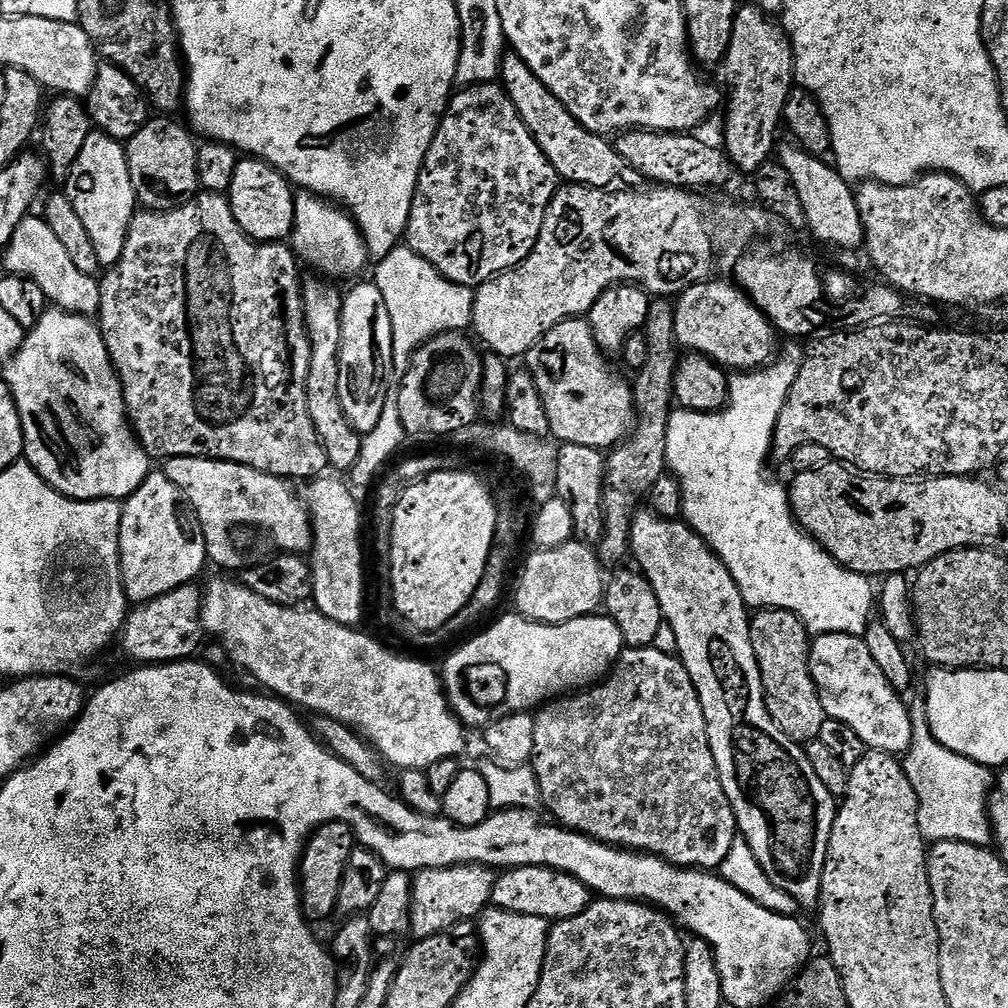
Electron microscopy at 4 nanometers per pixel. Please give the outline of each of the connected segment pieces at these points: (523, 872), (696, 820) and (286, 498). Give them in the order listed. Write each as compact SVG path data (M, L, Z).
M530 866L501 871L492 888L491 903L507 912L537 916L555 922L582 914L582 910L586 910L593 899L593 893L585 884L578 882L578 878L553 868Z
M654 646L647 648L625 647L612 671L603 680L583 689L573 691L571 694L553 698L535 713L534 750L530 767L537 778L540 791L541 805L546 809L547 815L555 823L571 828L574 832L582 832L593 840L600 840L617 848L626 848L633 852L647 852L649 856L660 856L680 868L703 869L707 860L720 862L724 859L726 849L734 846L738 839L736 815L722 790L722 782L716 773L714 754L710 750L710 738L706 718L702 714L702 702L694 690L694 682L690 682L690 674L686 674L683 664L671 652L663 652Z
M171 456L163 461L162 470L196 511L213 565L251 569L273 554L309 551L308 506L299 495L296 497L292 489L295 487L285 477L271 476L229 460L207 460L205 456Z

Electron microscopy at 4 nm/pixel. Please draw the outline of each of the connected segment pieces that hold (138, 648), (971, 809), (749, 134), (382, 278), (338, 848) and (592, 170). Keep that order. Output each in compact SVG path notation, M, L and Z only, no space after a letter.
M195 583L184 584L180 588L170 590L158 598L149 600L146 604L137 604L127 613L122 627L122 640L124 636L124 652L130 659L136 660L137 665L167 664L173 660L187 660L197 655L196 647L202 637L200 622L200 602L202 592Z
M918 698L915 704L911 703L909 712L912 724L911 746L905 753L901 764L903 772L914 787L915 797L918 798L918 824L924 840L930 844L946 840L962 841L980 847L991 845L994 840L991 820L988 816L988 797L991 796L994 784L991 771L972 759L964 758L955 754L954 751L947 750L946 746L942 746L933 738L932 732L929 730L928 715L923 699Z
M748 2L748 4L741 3L737 7L734 14L734 26L732 27L732 33L730 34L730 46L726 50L724 59L722 61L722 69L724 68L724 84L726 89L726 108L728 104L728 113L724 116L724 142L722 141L722 148L727 153L729 160L731 161L733 169L739 170L740 168L748 174L754 174L761 168L763 164L769 163L771 154L773 155L774 149L777 147L778 139L776 140L776 131L781 131L782 117L784 115L784 107L786 106L786 98L792 93L794 87L794 73L792 70L792 43L788 41L788 34L784 31L783 27L779 23L776 24L769 13L763 12L761 8L757 8L755 3Z
M397 246L386 258L377 261L375 267L372 282L376 285L379 293L382 294L383 301L386 302L388 326L392 330L392 340L390 336L390 364L392 368L399 370L402 375L408 372L411 358L420 345L427 343L443 332L463 331L471 327L475 291L464 284L450 282L441 275L432 263L426 262L412 249L403 250Z
M331 820L320 825L307 837L304 854L300 857L298 883L302 889L302 907L309 921L328 920L332 912L337 911L338 890L342 886L342 874L346 862L350 862L352 849L357 847L358 840L352 827L340 820Z
M505 51L498 80L508 95L508 100L514 102L514 110L518 110L522 122L526 122L526 130L530 130L534 142L538 142L542 154L546 154L550 166L554 166L561 181L609 190L617 186L632 190L641 183L638 170L634 170L634 166L626 162L619 147L615 143L612 145L611 139L586 130L586 126L578 123L574 114L570 114L570 110L566 110L566 106L562 106L562 102L558 102L554 94L550 94L550 90L536 77L534 70L530 70L530 66L526 66L526 62L522 62L516 52Z

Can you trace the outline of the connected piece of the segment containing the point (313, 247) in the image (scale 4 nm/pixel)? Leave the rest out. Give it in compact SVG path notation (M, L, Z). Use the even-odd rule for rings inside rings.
M305 191L296 196L290 248L303 263L305 260L310 267L317 268L320 271L317 273L324 278L356 276L363 270L364 263L370 260L364 238L351 215L325 197L313 196Z

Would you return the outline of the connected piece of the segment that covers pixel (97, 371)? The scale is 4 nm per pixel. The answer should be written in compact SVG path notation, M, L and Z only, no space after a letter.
M55 306L49 307L48 311L42 314L42 318L33 328L27 329L24 344L7 361L8 368L2 376L3 383L7 384L12 392L14 402L20 411L22 426L24 427L24 456L32 469L48 483L51 488L57 488L63 496L68 496L72 500L119 500L131 496L138 486L147 478L150 471L150 457L136 439L135 432L128 418L128 410L124 406L124 391L120 385L120 380L116 376L116 371L112 368L112 359L106 350L106 342L102 338L99 327L89 317L79 316L76 312L65 312L63 308Z

